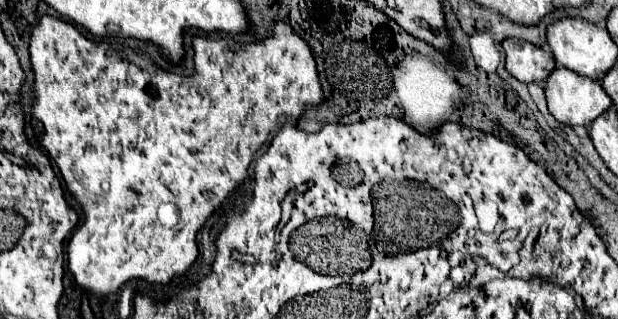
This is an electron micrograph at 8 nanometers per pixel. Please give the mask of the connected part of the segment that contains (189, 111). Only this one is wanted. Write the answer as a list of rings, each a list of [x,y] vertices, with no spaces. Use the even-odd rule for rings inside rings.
[[[55,16],[39,18],[39,26],[31,30],[29,54],[31,54],[31,68],[35,74],[33,82],[33,106],[31,106],[31,126],[37,136],[41,136],[41,146],[49,154],[49,158],[57,164],[61,178],[65,180],[69,196],[79,204],[85,224],[77,226],[71,240],[69,240],[69,258],[67,268],[77,280],[77,284],[97,296],[111,296],[117,294],[125,282],[139,278],[151,284],[169,284],[175,276],[183,276],[195,264],[199,256],[197,248],[197,232],[205,226],[205,222],[215,214],[215,210],[229,198],[229,194],[239,188],[247,180],[247,170],[253,162],[255,152],[267,142],[269,132],[275,128],[279,116],[291,116],[299,120],[307,108],[317,108],[325,102],[325,92],[319,82],[317,64],[309,44],[295,34],[291,24],[283,20],[275,20],[267,38],[251,42],[251,44],[237,44],[235,40],[225,38],[199,38],[193,36],[193,52],[195,52],[195,70],[191,76],[181,76],[175,72],[167,72],[163,68],[141,68],[135,62],[123,58],[117,50],[113,50],[105,42],[93,42],[85,38],[73,24],[59,20]]]

